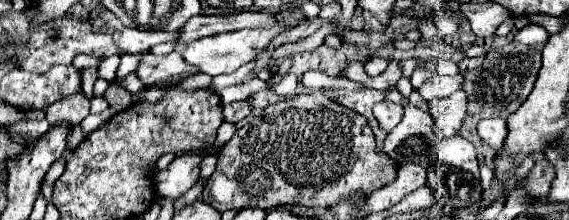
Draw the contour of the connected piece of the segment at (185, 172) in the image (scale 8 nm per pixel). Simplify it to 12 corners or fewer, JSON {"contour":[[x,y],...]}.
{"contour":[[202,154],[176,156],[154,176],[156,192],[176,200],[198,182]]}

